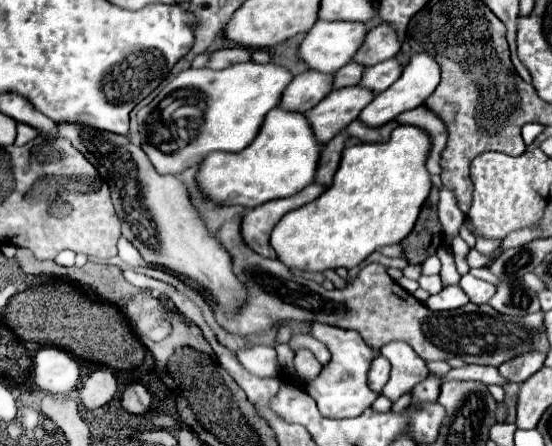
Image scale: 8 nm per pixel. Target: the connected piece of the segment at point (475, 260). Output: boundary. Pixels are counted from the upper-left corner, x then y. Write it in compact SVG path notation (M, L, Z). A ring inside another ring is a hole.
M471 248L469 254L467 254L467 264L469 264L471 268L481 268L481 266L485 266L487 260L491 260L495 254L497 254L497 252L493 252L491 256L483 256L483 254L479 254L475 248Z

